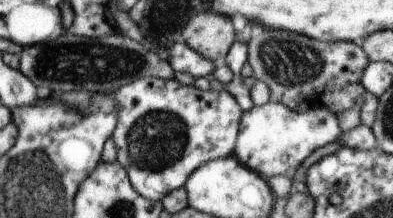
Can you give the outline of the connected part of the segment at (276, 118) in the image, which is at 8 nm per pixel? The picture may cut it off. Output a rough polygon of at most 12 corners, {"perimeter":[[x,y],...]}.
{"perimeter":[[268,101],[241,115],[233,156],[265,179],[293,181],[331,143],[376,148],[317,105]]}

